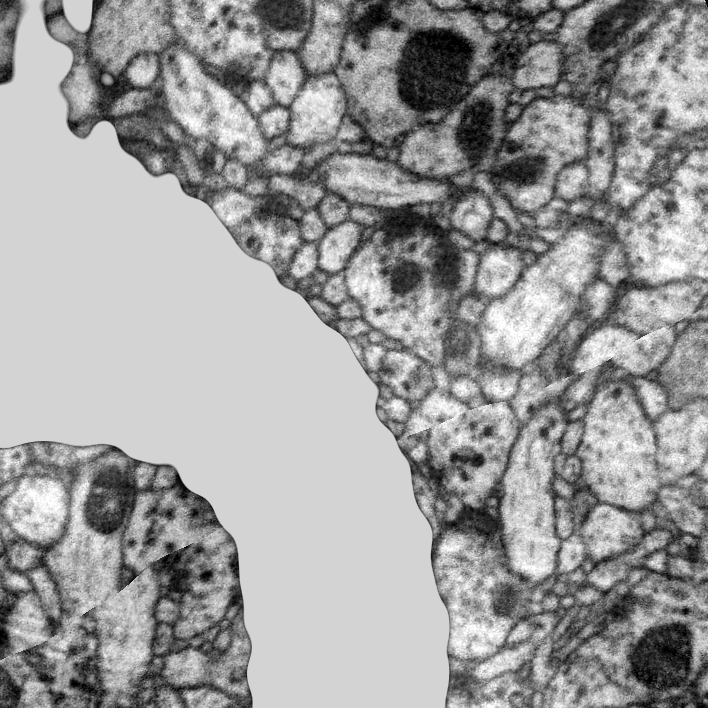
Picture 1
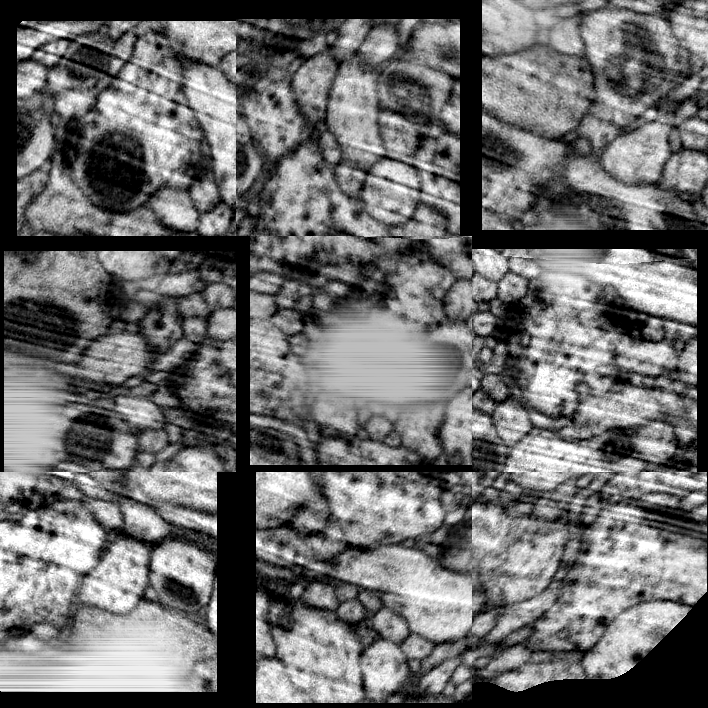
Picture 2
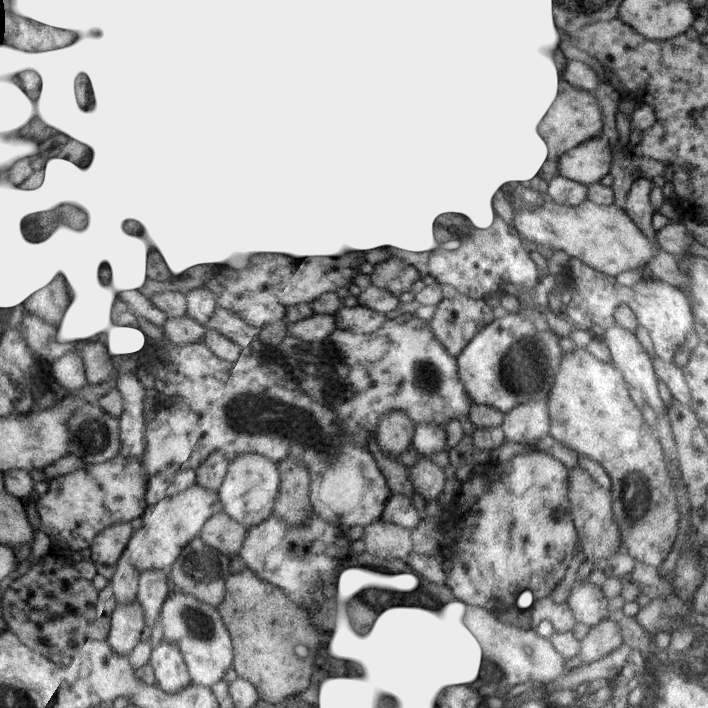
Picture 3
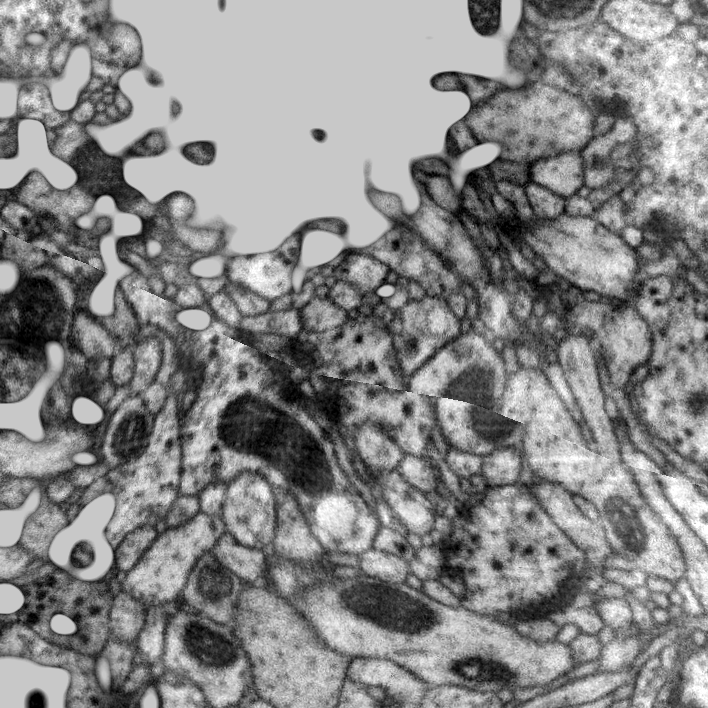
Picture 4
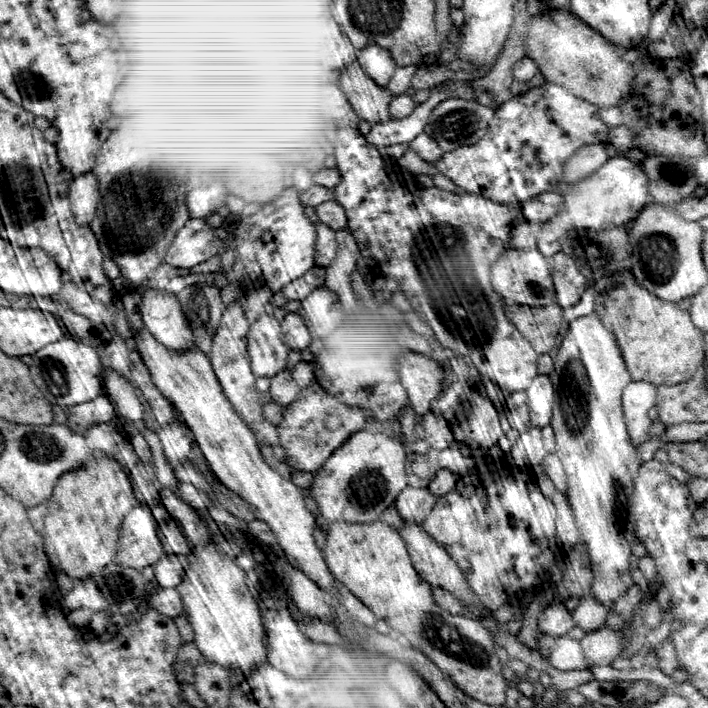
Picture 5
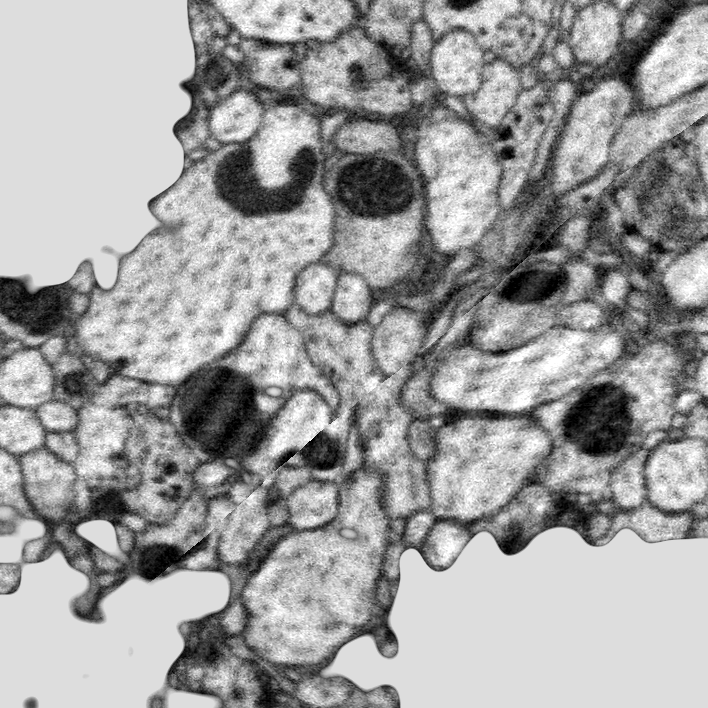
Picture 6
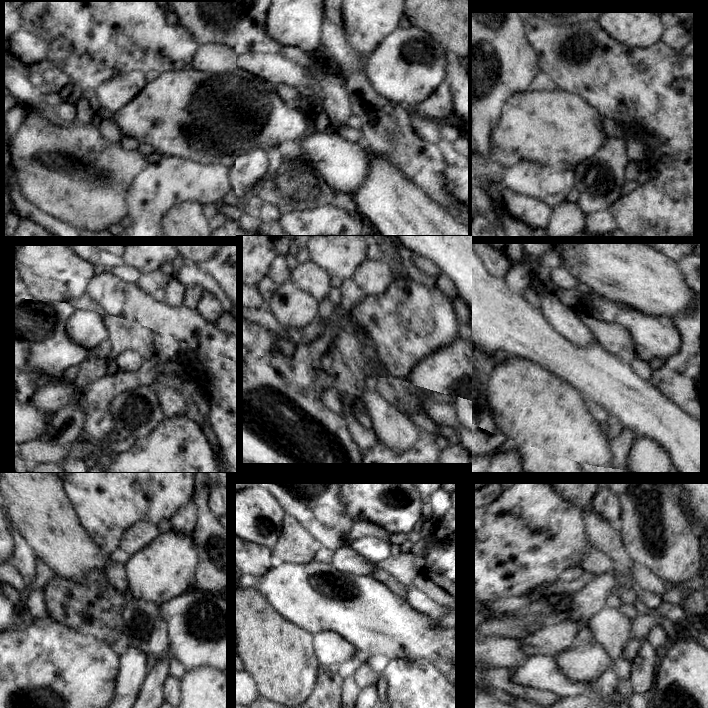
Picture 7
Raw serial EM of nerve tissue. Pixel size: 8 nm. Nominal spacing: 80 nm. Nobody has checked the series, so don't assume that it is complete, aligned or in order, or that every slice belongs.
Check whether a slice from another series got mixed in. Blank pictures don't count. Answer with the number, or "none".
6

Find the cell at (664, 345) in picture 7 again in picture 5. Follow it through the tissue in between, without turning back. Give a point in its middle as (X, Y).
(291, 653)

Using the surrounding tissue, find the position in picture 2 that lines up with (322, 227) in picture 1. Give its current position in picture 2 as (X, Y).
(224, 306)

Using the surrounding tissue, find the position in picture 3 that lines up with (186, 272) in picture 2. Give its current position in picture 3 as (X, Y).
(148, 329)

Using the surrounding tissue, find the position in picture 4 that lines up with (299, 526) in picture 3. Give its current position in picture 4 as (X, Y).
(304, 550)

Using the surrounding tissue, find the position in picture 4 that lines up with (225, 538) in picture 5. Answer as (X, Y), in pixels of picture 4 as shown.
(538, 255)

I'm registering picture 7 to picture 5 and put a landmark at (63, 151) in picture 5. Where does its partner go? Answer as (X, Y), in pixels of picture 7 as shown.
(181, 30)

